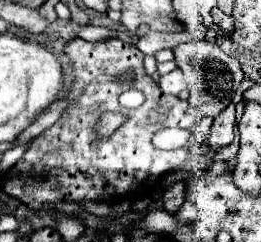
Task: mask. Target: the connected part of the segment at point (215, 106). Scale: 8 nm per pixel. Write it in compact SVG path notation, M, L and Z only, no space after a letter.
M193 40L187 44L179 44L173 48L175 64L179 70L183 70L191 78L191 104L201 110L203 116L217 116L227 104L231 104L235 90L239 88L241 80L245 78L241 72L239 62L225 54L217 44L211 44L207 40Z

